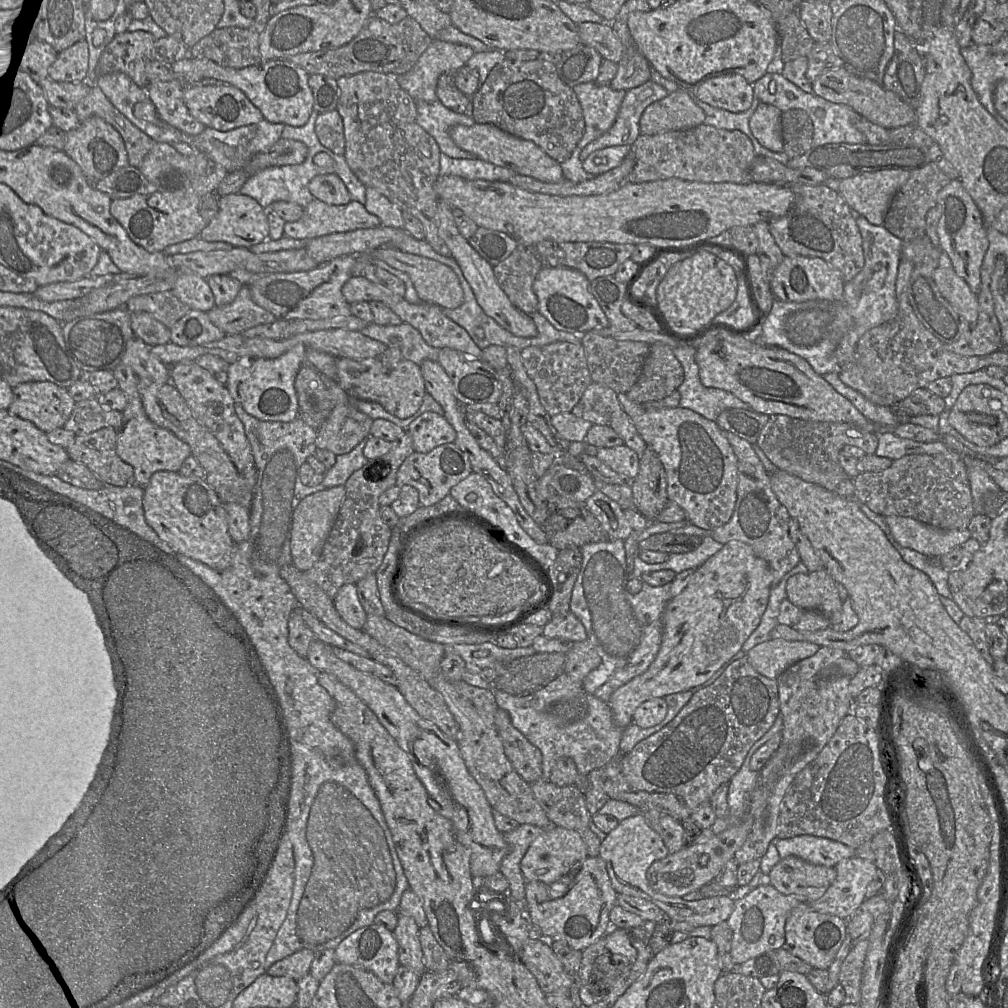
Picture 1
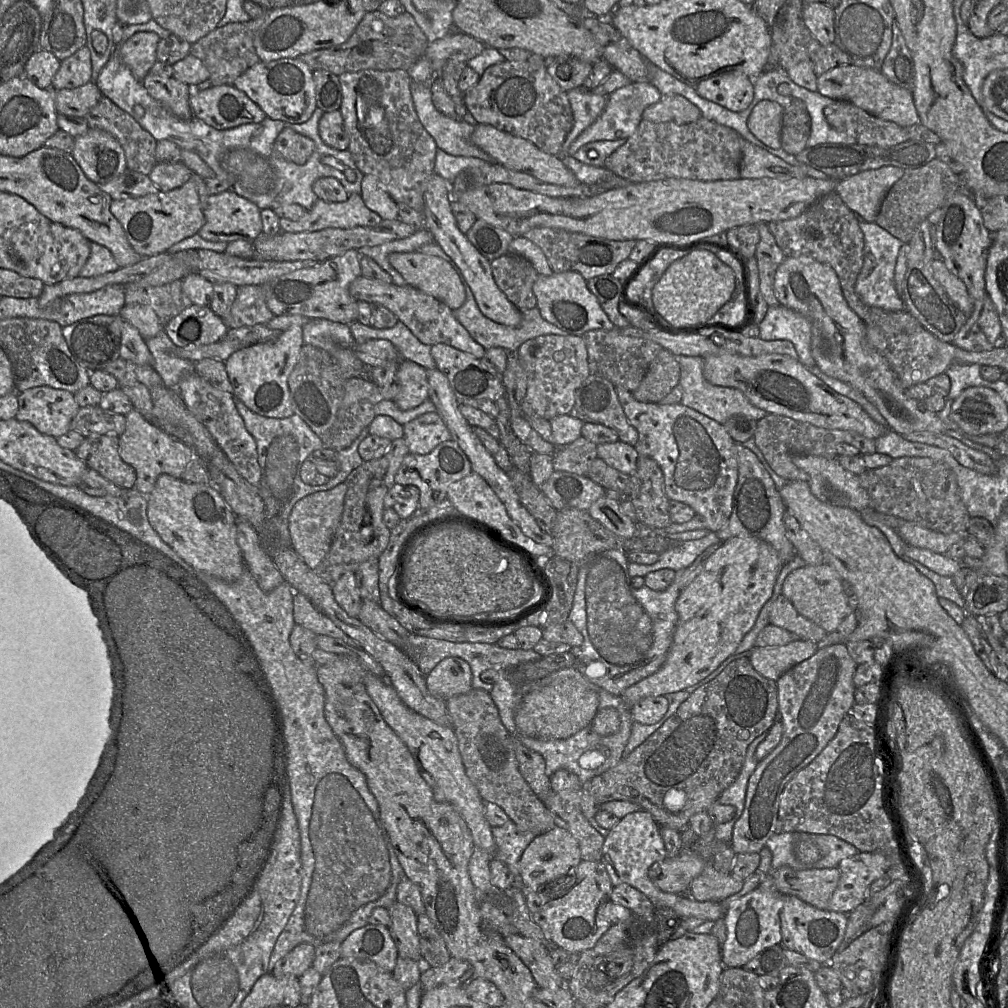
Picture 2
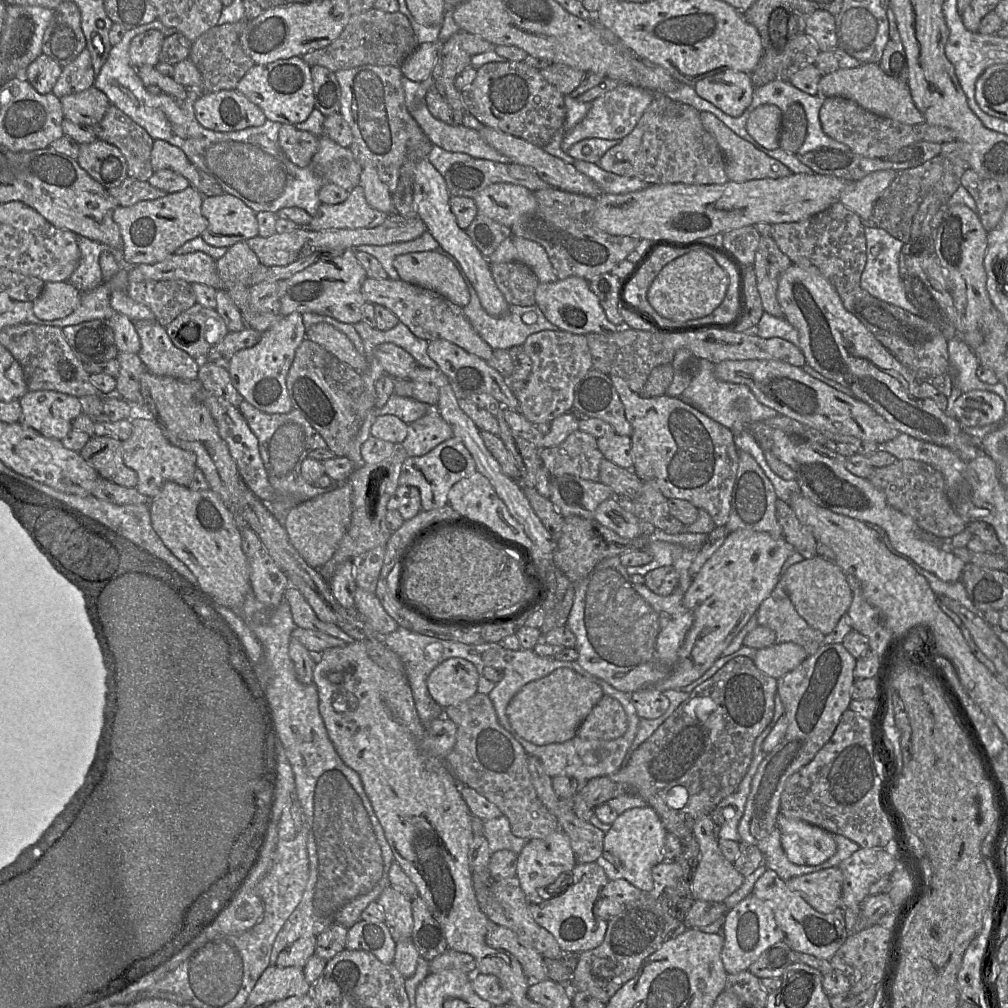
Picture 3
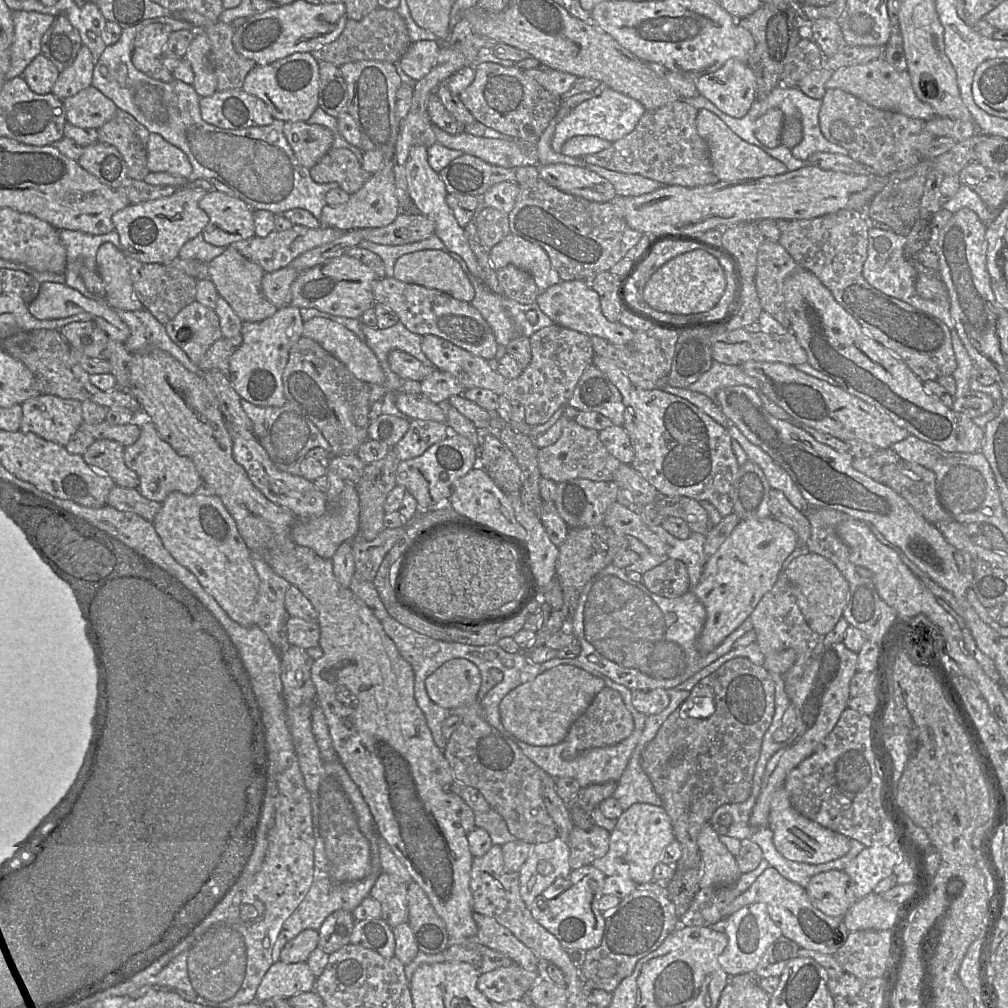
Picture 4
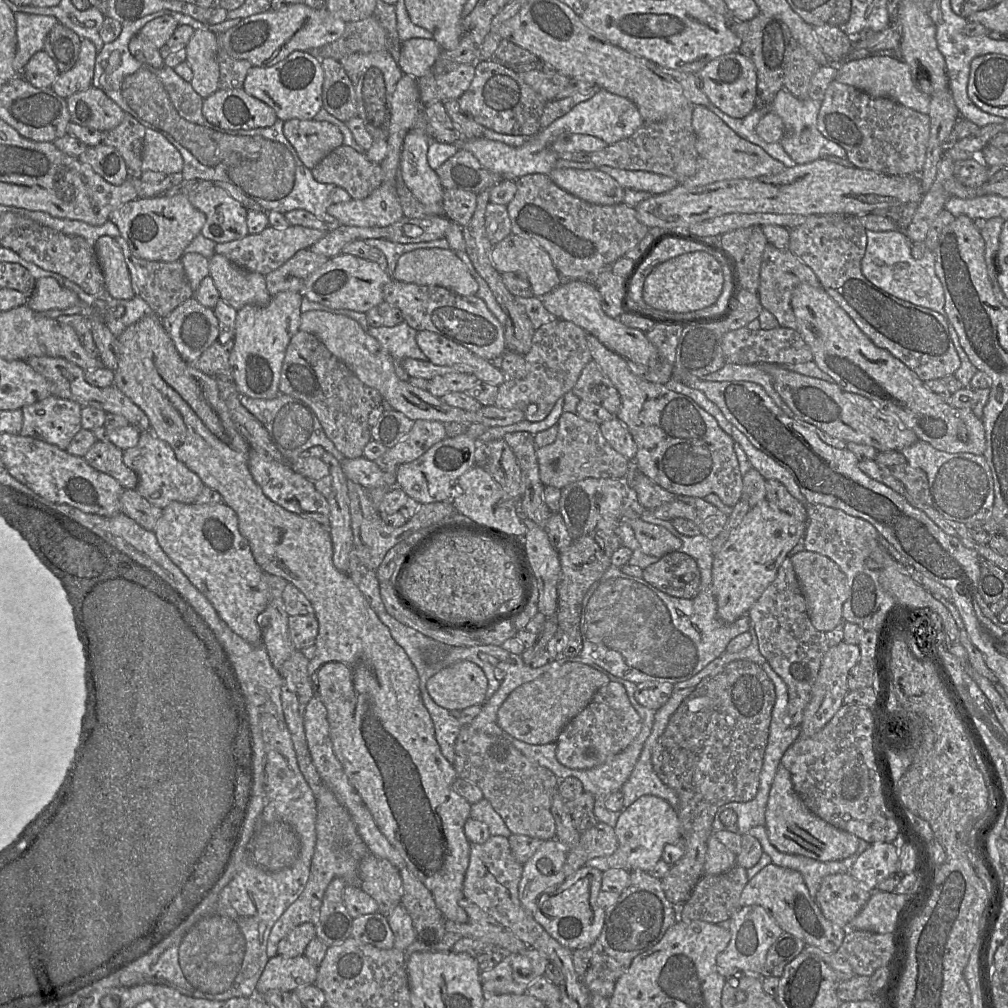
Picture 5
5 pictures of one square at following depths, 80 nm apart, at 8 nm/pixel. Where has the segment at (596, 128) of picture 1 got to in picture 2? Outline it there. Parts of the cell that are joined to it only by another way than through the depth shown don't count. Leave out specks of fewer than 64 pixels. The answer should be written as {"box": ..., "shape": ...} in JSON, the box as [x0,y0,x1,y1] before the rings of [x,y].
{"box":[558,87,607,161],"shape":[[[577,87],[569,92],[568,99],[574,117],[574,124],[571,131],[568,133],[565,141],[563,142],[561,151],[558,157],[563,161],[568,154],[568,149],[573,141],[603,112],[607,96],[593,94],[590,90],[583,87]]]}

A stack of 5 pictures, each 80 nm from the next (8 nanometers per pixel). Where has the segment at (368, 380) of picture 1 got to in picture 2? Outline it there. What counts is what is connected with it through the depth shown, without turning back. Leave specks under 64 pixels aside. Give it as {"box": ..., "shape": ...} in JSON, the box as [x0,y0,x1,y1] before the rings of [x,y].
{"box":[393,361,429,411],"shape":[[[400,361],[395,382],[399,392],[393,401],[403,411],[419,406],[429,398],[427,371],[412,361]]]}

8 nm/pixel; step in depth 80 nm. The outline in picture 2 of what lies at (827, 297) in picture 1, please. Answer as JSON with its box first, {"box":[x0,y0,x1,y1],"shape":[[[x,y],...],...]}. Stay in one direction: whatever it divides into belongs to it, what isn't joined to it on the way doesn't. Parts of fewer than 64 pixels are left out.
{"box":[774,257,946,434],"shape":[[[786,257],[774,277],[774,290],[780,305],[808,319],[811,328],[811,355],[821,372],[845,382],[861,392],[898,434],[914,431],[945,433],[946,427],[937,413],[910,398],[892,371],[888,361],[866,340],[866,324],[849,307],[839,278],[828,264],[811,258]]]}

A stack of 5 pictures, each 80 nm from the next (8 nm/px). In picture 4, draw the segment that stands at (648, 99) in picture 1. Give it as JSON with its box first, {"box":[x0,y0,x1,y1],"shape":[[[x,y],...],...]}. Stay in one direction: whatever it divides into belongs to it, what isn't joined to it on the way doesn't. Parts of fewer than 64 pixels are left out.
{"box":[551,88,645,153],"shape":[[[607,88],[600,95],[573,108],[557,123],[551,141],[551,148],[555,153],[560,153],[567,140],[581,135],[597,136],[613,143],[631,133],[645,111],[645,107],[637,100]]]}

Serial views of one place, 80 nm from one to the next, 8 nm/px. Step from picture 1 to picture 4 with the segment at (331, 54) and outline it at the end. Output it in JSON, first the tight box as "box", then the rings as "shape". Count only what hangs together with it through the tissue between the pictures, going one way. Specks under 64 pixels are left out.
{"box":[311,8,411,67],"shape":[[[377,8],[360,20],[348,19],[344,30],[335,41],[319,47],[311,54],[317,62],[326,61],[337,67],[346,63],[367,60],[396,64],[411,43],[406,23],[397,11]]]}

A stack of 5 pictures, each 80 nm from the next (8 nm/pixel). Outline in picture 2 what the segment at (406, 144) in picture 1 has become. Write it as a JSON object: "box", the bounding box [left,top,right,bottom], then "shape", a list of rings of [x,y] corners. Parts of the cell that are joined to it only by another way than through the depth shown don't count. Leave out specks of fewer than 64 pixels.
{"box":[338,70,437,213],"shape":[[[361,70],[338,76],[342,101],[340,113],[349,137],[348,151],[356,167],[364,174],[372,174],[396,203],[404,203],[419,213],[424,210],[424,192],[427,180],[435,173],[437,145],[425,130],[416,113],[410,85],[412,79],[406,70]]]}

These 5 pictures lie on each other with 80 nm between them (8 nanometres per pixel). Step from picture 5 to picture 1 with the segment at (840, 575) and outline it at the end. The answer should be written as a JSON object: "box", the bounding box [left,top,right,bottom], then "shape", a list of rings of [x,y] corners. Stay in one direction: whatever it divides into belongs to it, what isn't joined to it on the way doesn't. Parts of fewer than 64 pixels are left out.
{"box":[786,569,843,619],"shape":[[[826,569],[793,575],[787,581],[786,593],[793,605],[820,612],[828,619],[841,609],[843,603],[836,581]]]}

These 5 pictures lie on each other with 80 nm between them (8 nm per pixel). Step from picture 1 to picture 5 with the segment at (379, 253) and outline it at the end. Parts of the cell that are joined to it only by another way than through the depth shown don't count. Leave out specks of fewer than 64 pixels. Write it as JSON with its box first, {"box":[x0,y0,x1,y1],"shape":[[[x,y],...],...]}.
{"box":[393,248,478,296],"shape":[[[430,248],[416,249],[404,253],[398,259],[393,279],[418,285],[440,286],[461,296],[475,296],[478,283],[469,272],[458,254],[451,249]]]}

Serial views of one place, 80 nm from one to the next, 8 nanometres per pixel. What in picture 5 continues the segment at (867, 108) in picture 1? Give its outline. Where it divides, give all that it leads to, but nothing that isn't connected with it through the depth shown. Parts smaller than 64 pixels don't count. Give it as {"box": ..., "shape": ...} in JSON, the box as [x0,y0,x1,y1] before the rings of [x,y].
{"box":[835,55,930,114],"shape":[[[870,55],[862,59],[846,59],[837,64],[835,81],[850,85],[873,97],[891,98],[905,107],[929,114],[930,97],[916,88],[909,66],[901,58]]]}

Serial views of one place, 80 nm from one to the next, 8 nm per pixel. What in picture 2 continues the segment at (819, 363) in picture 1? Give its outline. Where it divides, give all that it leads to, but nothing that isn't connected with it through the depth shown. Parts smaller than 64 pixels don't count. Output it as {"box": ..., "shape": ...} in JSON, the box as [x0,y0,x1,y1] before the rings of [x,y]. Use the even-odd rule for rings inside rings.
{"box":[758,218,906,367],"shape":[[[859,218],[859,226],[864,236],[864,262],[855,284],[857,295],[869,306],[886,311],[906,311],[905,303],[894,283],[897,257],[904,243],[876,223],[869,223]],[[782,305],[771,306],[758,328],[760,339],[789,341],[793,344],[801,364],[805,367],[816,366],[810,349],[810,322],[803,315]]]}

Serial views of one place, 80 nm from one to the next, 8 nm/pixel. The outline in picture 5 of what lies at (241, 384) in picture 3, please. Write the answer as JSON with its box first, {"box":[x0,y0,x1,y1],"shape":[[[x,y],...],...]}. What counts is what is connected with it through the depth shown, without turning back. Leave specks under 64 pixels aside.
{"box":[229,291,302,399],"shape":[[[284,291],[273,296],[265,306],[246,305],[238,311],[229,364],[240,394],[257,399],[272,399],[278,395],[287,346],[300,330],[302,298],[301,292]]]}

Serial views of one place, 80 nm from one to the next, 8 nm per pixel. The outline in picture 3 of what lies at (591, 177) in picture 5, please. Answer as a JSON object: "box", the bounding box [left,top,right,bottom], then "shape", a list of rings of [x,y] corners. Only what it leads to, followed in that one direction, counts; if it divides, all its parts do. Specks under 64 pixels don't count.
{"box":[478,126,603,198],"shape":[[[484,126],[478,132],[487,144],[493,147],[500,154],[508,157],[511,163],[535,169],[539,178],[552,188],[591,198],[598,198],[603,193],[595,181],[579,172],[574,165],[568,164],[563,160],[548,154],[543,148],[513,135],[497,131],[488,126]]]}

